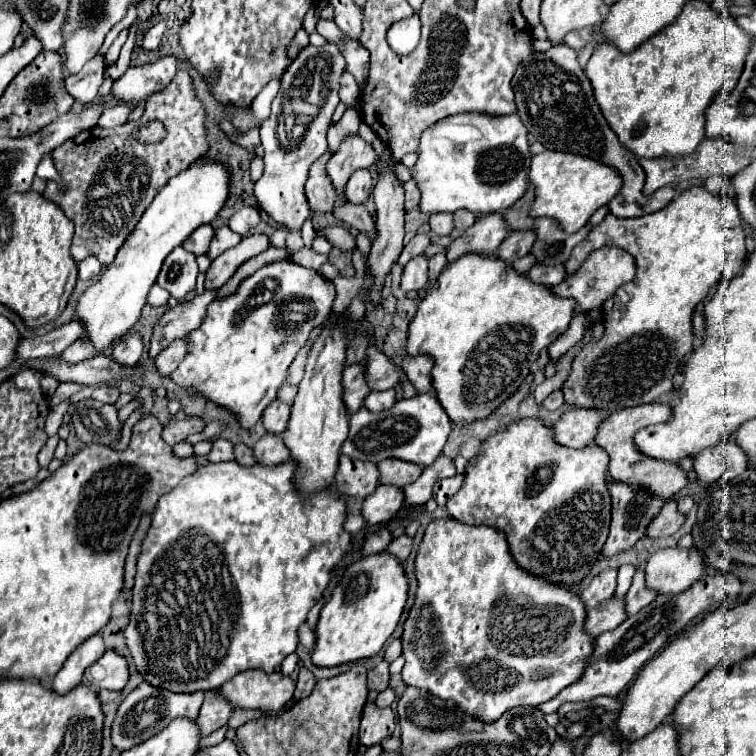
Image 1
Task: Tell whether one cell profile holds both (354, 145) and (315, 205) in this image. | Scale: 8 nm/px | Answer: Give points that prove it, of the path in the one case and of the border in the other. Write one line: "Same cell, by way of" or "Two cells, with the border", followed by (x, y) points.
Two cells, with the border (334, 151), (333, 156), (327, 158), (326, 173), (329, 175), (329, 178), (333, 183), (333, 188), (334, 191), (337, 193), (338, 199)

